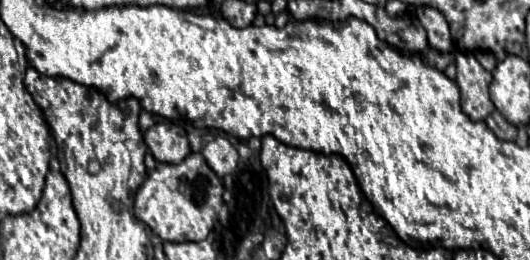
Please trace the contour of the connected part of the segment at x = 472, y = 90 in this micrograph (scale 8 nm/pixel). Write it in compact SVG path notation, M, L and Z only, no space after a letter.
M457 52L457 86L461 90L461 108L471 120L485 120L493 110L489 98L491 72L487 72L471 52Z

